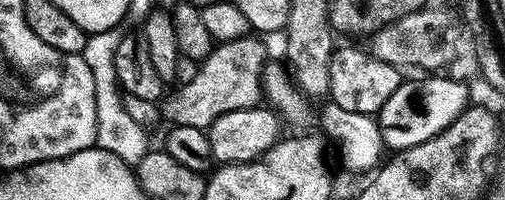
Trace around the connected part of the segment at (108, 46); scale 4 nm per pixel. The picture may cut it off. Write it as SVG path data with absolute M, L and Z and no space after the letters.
M114 27L89 35L81 56L93 72L96 87L97 140L95 145L99 149L112 152L118 159L124 160L127 165L135 166L150 151L150 144L148 144L147 129L137 124L127 114L122 100L124 94L118 85L115 56L124 34L125 31L121 27Z

